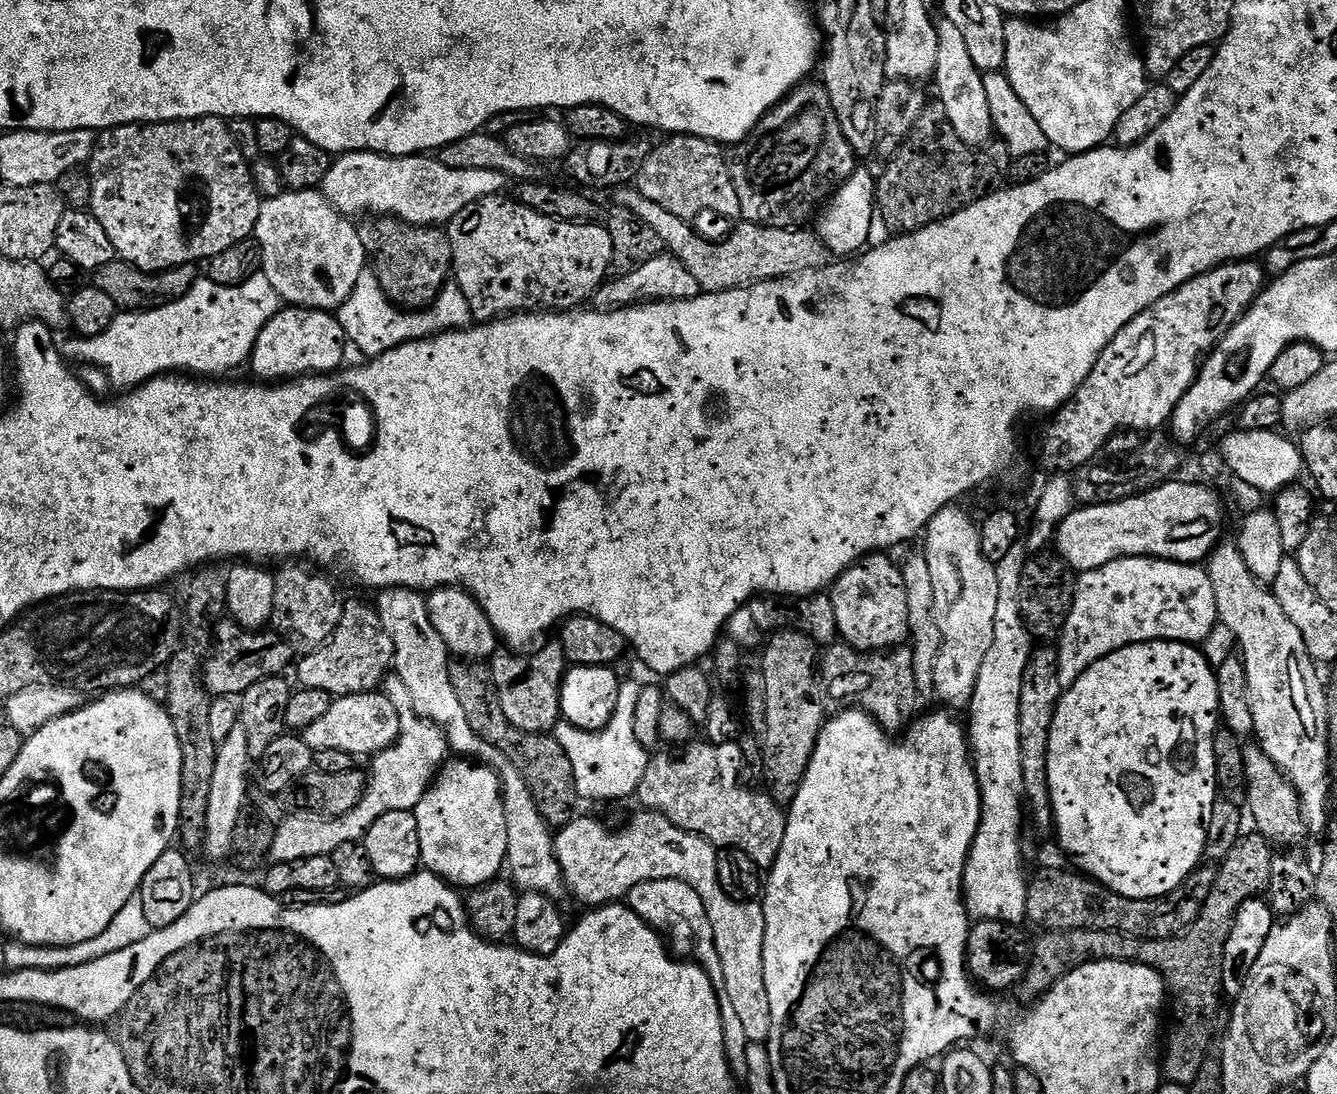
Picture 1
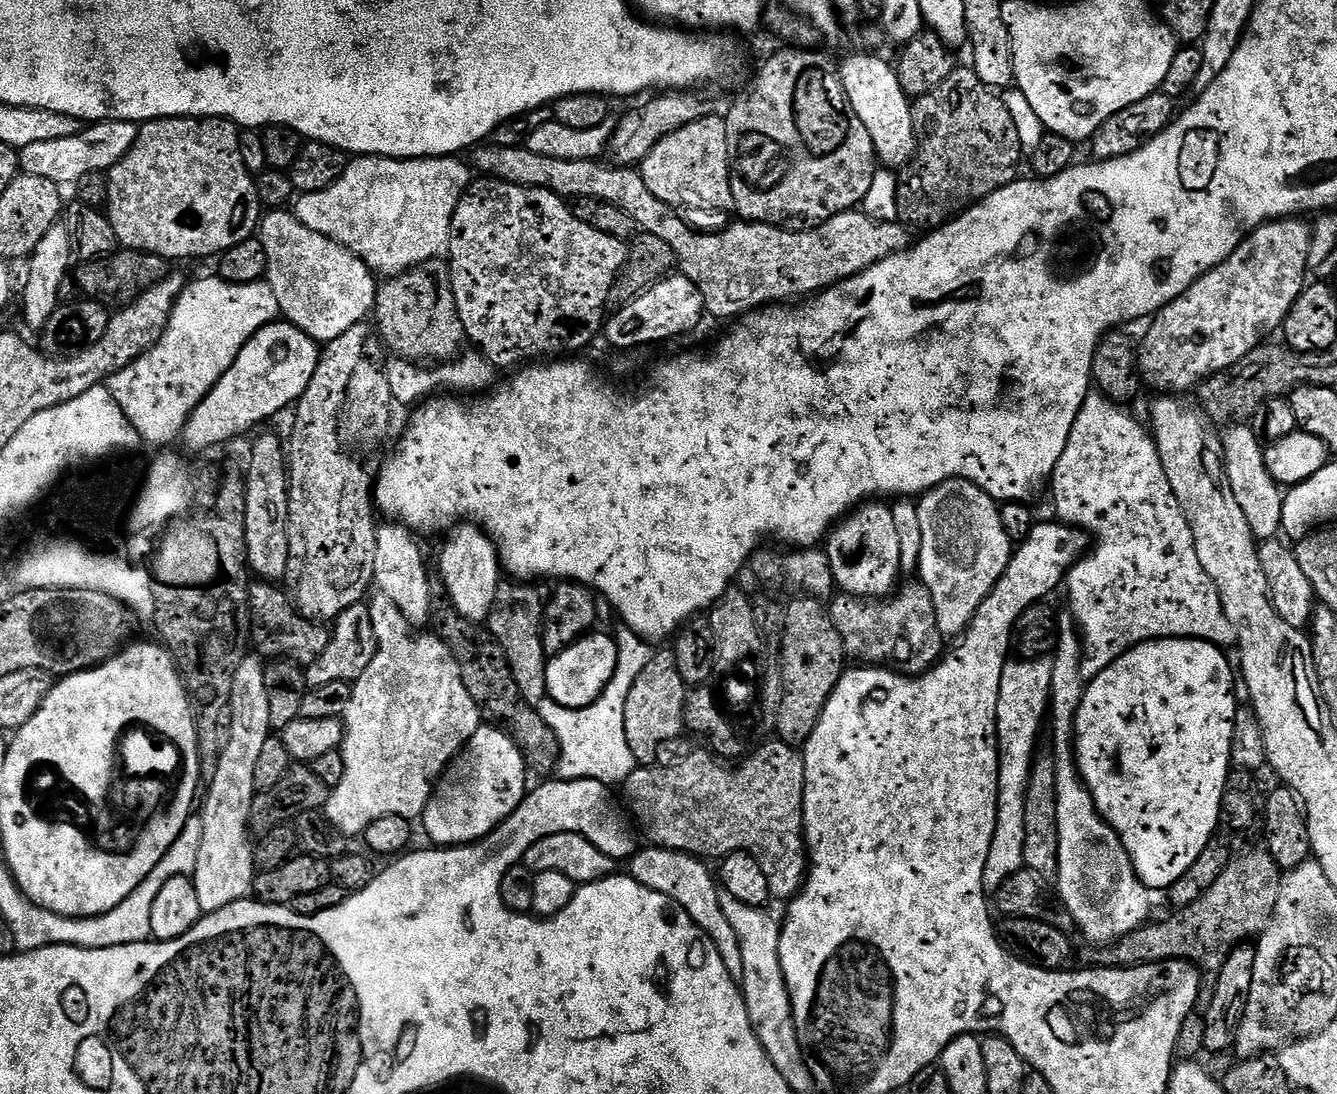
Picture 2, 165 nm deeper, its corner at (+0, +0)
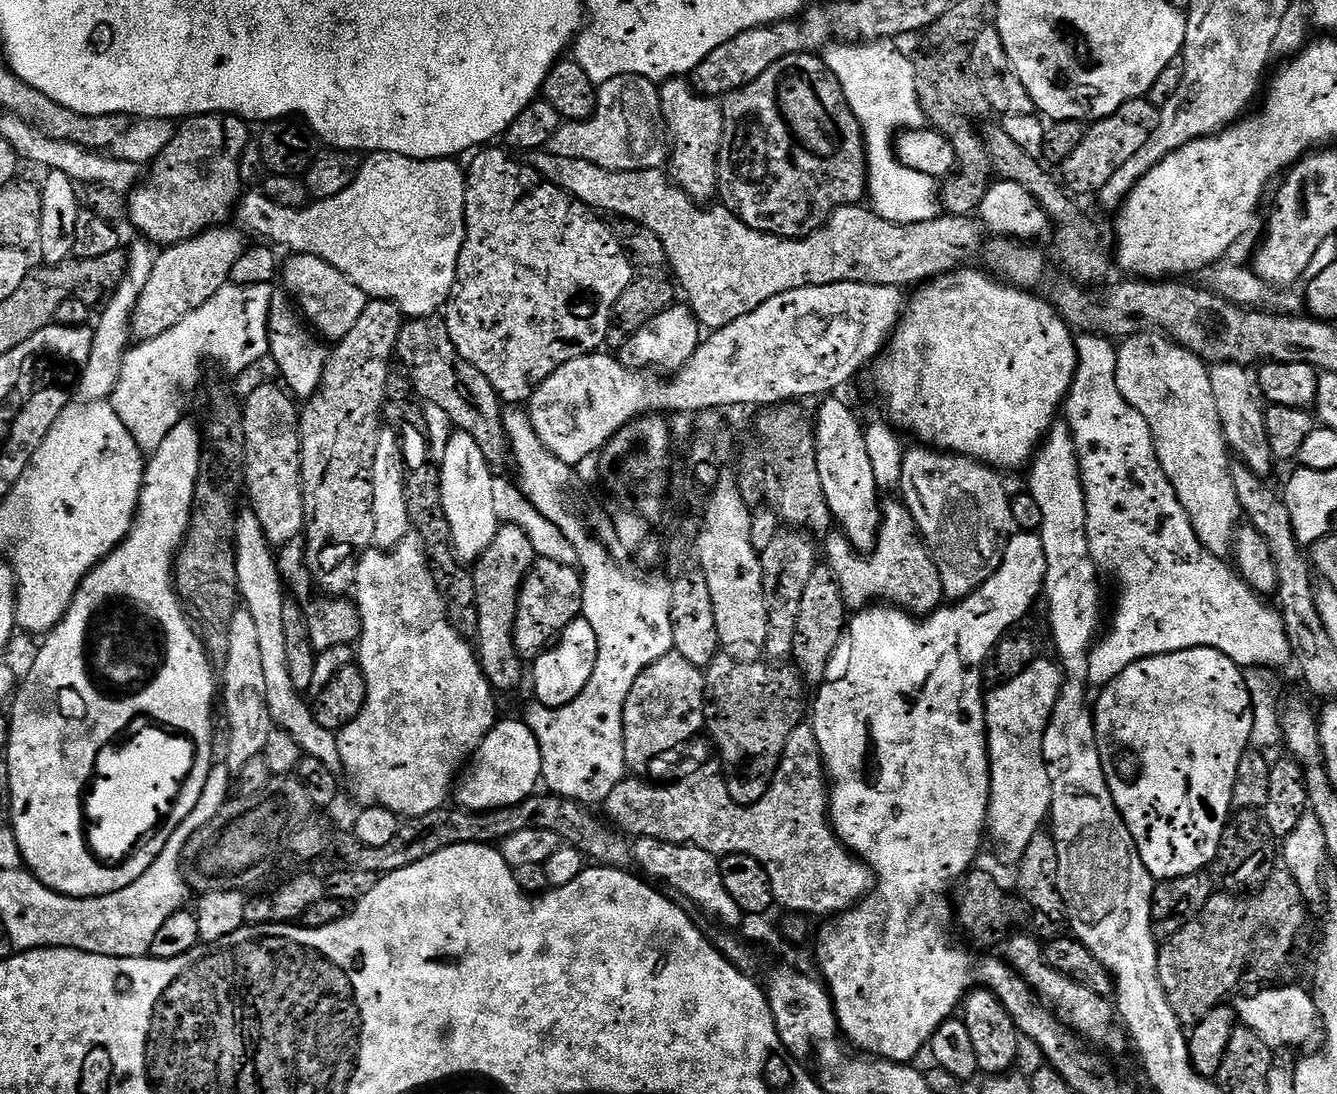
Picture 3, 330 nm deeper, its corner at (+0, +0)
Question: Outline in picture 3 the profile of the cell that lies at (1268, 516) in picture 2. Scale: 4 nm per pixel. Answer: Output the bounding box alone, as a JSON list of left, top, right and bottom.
[1210,364,1274,477]

